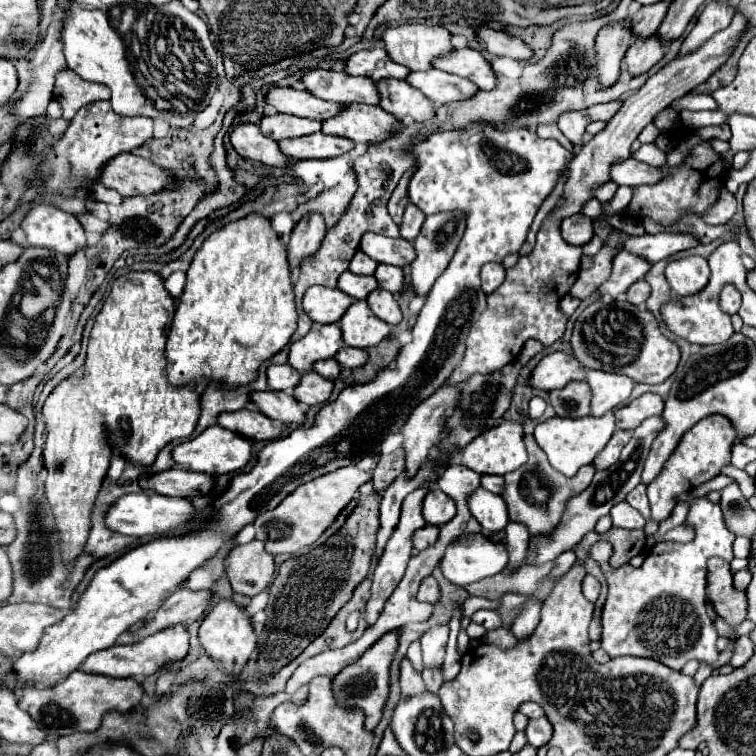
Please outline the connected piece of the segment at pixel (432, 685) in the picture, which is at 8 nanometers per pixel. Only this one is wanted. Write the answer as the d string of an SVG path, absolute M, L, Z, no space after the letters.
M425 666L423 672L421 672L421 676L423 676L423 682L429 688L429 692L435 692L437 694L439 686L443 684L443 670L441 668L427 668Z

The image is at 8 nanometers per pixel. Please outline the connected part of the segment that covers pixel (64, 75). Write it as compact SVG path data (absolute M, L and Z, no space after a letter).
M69 68L61 70L55 76L55 100L63 108L63 118L71 120L77 110L89 102L97 100L109 100L109 88L105 84L97 82L85 82L83 78L77 78L77 74Z

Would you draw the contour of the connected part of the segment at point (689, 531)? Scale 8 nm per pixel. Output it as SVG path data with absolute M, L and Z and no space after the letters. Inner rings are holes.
M683 524L681 526L678 526L672 530L670 530L664 537L662 537L660 540L656 541L655 543L651 544L649 546L649 549L657 544L658 542L662 541L676 541L681 543L690 542L695 537L695 532L693 528L689 528L689 526Z

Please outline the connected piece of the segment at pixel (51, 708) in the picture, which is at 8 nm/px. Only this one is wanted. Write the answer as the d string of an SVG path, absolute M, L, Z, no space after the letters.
M75 670L65 678L65 682L57 682L51 688L39 686L23 686L19 706L49 734L49 738L67 736L73 732L89 732L97 730L101 724L101 716L107 710L127 712L141 702L143 688L133 678L109 678L101 674L85 674Z

